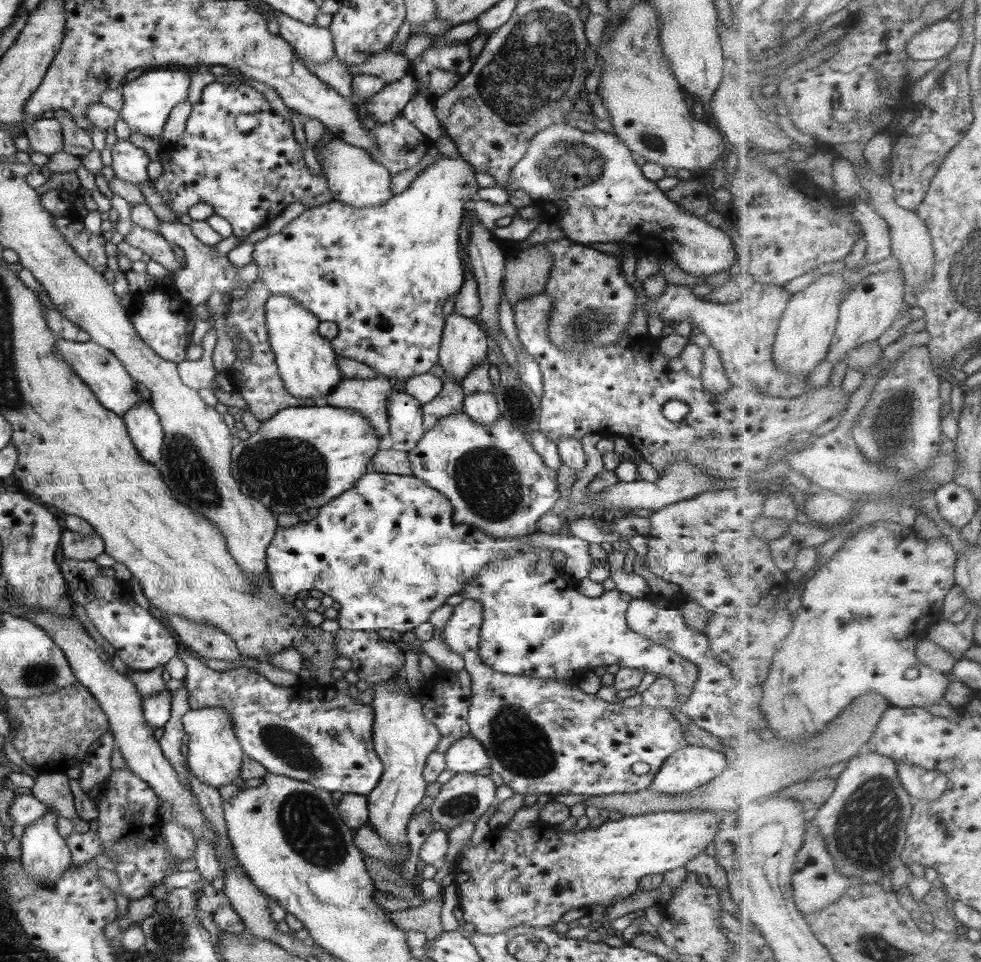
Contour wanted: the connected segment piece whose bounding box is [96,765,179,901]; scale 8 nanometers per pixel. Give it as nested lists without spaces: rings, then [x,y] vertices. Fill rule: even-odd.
[[[126,765],[124,769],[113,770],[103,783],[105,794],[96,802],[99,815],[96,836],[104,845],[103,854],[113,850],[120,860],[116,863],[116,874],[120,879],[120,888],[130,901],[150,895],[150,888],[164,884],[162,880],[176,869],[178,863],[170,863],[176,859],[165,847],[160,835],[162,822],[158,815],[160,800],[157,794],[138,778]]]

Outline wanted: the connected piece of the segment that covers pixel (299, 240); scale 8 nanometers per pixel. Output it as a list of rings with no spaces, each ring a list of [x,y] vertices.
[[[441,156],[419,172],[416,180],[406,189],[406,192],[392,195],[388,202],[382,202],[378,206],[354,208],[344,202],[333,201],[306,209],[298,218],[286,224],[280,233],[268,235],[254,244],[253,261],[258,265],[259,278],[264,281],[272,295],[288,295],[290,298],[295,298],[306,310],[312,311],[321,321],[336,322],[339,331],[330,341],[336,355],[363,362],[383,377],[410,378],[418,374],[426,374],[430,372],[432,366],[439,364],[438,352],[445,321],[442,307],[448,300],[448,296],[459,292],[465,281],[462,258],[458,251],[460,243],[458,230],[463,222],[467,203],[478,199],[477,192],[480,187],[476,183],[475,174],[475,170],[463,158],[450,159],[450,157]]]

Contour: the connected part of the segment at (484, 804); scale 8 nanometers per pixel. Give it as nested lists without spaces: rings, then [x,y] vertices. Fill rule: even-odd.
[[[456,773],[448,782],[441,785],[439,794],[431,802],[428,802],[427,808],[431,812],[431,818],[447,831],[463,822],[471,821],[474,823],[490,806],[498,801],[496,798],[496,784],[488,775]]]

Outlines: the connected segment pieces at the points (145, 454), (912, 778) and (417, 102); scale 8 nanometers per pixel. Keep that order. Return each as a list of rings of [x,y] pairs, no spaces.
[[[138,403],[122,416],[125,427],[140,456],[157,464],[163,447],[163,426],[158,413],[148,403]]]
[[[908,761],[897,763],[904,786],[915,798],[938,800],[948,790],[949,776],[945,772],[928,770]]]
[[[426,96],[412,98],[400,115],[412,122],[415,128],[433,143],[444,135],[441,122],[436,118],[433,103]]]

